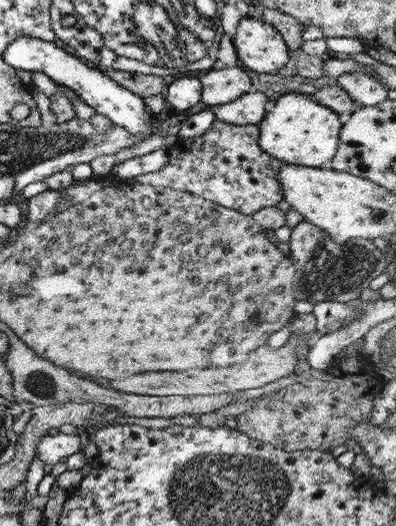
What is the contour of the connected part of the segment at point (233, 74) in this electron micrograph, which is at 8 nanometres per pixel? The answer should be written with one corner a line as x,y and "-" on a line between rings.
226,67
201,75
200,101
203,105
223,105
251,91
249,77
237,67

